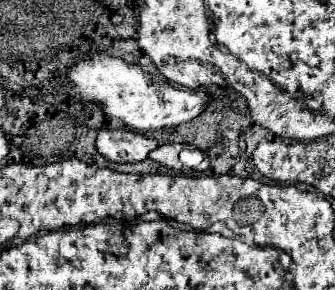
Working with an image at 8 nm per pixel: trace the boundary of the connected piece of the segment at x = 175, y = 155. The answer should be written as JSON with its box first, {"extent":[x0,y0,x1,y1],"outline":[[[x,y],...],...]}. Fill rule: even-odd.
{"extent":[149,144,187,172],"outline":[[[165,144],[165,146],[155,148],[149,154],[149,158],[163,164],[163,166],[167,166],[167,168],[171,168],[171,170],[175,170],[175,172],[187,172],[187,168],[179,160],[179,152],[183,148],[185,148],[185,144]]]}

